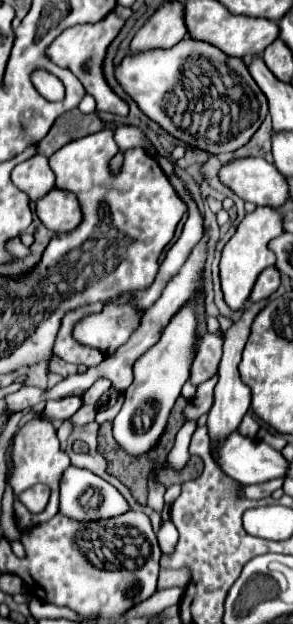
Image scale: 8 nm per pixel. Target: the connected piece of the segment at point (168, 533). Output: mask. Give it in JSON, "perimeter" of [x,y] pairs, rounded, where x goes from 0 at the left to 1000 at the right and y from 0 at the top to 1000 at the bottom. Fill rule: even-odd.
{"perimeter":[[[563,833],[549,849],[536,853],[536,862],[543,862],[543,875],[563,888],[584,888],[590,878],[597,878],[597,869],[611,865],[611,856],[604,856],[604,846],[584,833]]]}

